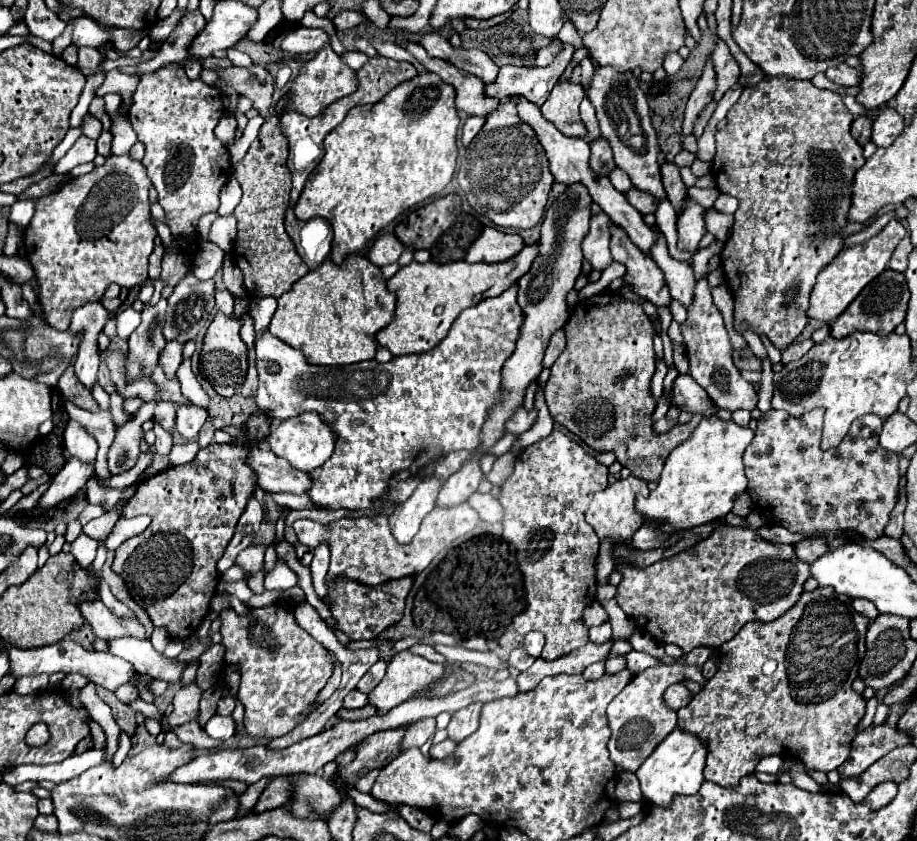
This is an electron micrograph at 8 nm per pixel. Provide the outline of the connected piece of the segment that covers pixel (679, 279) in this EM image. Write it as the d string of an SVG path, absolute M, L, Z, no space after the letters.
M664 236L658 238L650 256L664 272L664 278L670 286L672 298L678 300L684 308L688 308L692 304L692 294L694 294L694 286L696 286L696 278L694 278L694 272L690 270L690 266L686 262L678 262L678 260L670 258Z

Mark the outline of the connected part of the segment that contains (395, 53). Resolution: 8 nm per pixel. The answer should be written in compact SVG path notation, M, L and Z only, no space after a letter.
M374 40L372 44L374 44L374 48L378 50L380 56L388 56L392 60L406 60L406 62L411 63L417 69L419 74L427 72L424 66L412 54L406 52L402 46L396 46L396 44L390 44L390 42L382 42L382 40Z

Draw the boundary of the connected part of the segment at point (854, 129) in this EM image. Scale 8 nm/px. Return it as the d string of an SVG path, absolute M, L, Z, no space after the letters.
M856 116L850 126L850 134L856 138L856 142L860 146L864 146L872 134L872 118L870 116Z

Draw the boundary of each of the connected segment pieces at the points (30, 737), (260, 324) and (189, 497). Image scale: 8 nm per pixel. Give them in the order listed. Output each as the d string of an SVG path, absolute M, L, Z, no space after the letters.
M34 724L26 734L26 742L28 746L44 746L44 742L48 742L48 726Z
M272 296L250 300L250 316L254 318L256 336L262 336L268 330L270 320L274 316L274 310L276 310L276 298L272 298Z
M210 444L202 448L192 462L170 466L164 472L142 480L136 494L122 510L122 518L148 514L152 522L144 534L132 536L116 548L112 570L122 576L128 592L146 610L154 628L166 628L168 636L174 640L190 638L202 618L210 612L210 600L216 596L218 586L216 562L220 560L220 554L224 554L224 546L230 542L236 522L256 488L256 476L248 470L246 456L248 450L244 450L242 444Z

